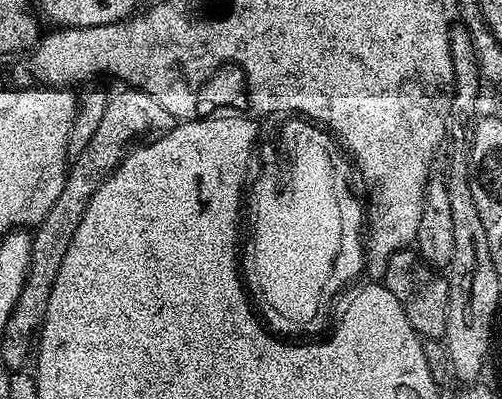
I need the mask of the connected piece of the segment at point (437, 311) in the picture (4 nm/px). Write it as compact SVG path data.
M417 250L392 253L386 266L385 285L388 293L400 301L414 332L422 339L442 339L448 325L450 282L445 274L431 267Z

